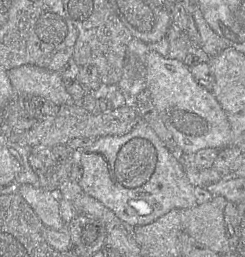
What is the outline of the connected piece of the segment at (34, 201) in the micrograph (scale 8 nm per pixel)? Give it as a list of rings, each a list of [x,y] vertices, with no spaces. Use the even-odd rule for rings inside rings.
[[[21,184],[17,193],[28,203],[49,229],[63,230],[65,223],[60,215],[59,198],[55,193],[44,189],[40,185]]]

